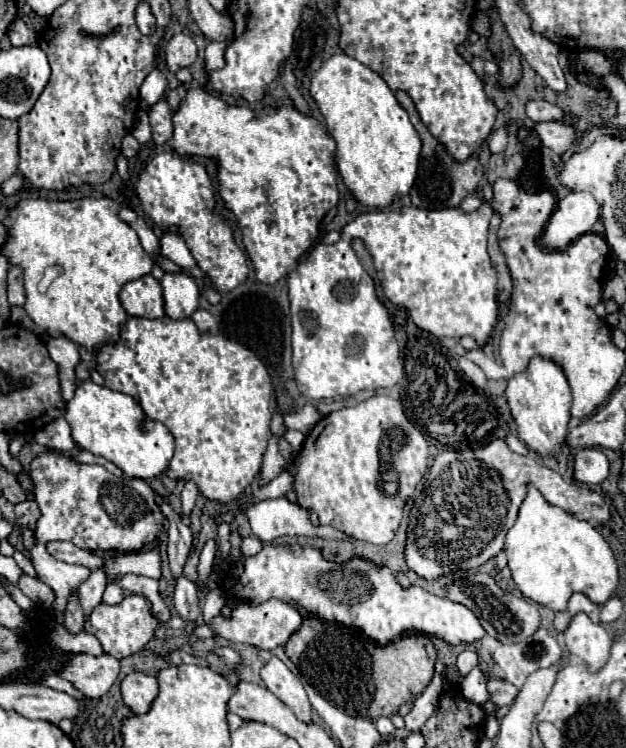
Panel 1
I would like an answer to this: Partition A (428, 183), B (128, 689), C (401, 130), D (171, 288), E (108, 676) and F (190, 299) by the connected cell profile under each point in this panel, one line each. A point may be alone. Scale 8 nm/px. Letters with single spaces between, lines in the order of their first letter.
A
B
C
D F
E

